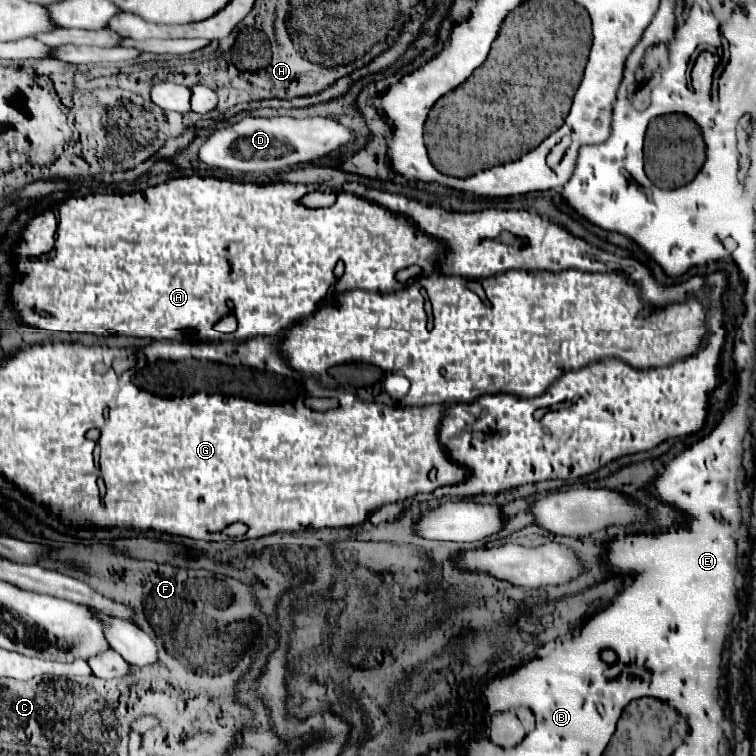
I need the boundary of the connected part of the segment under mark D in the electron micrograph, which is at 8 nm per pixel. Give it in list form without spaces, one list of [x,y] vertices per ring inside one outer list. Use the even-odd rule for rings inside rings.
[[[244,117],[232,127],[216,129],[200,147],[198,159],[210,167],[220,167],[226,171],[242,171],[242,173],[272,173],[284,171],[284,167],[294,167],[300,163],[312,163],[328,155],[328,151],[336,151],[336,147],[344,145],[352,133],[340,123],[328,117],[310,117],[310,119],[294,119],[294,117]]]

